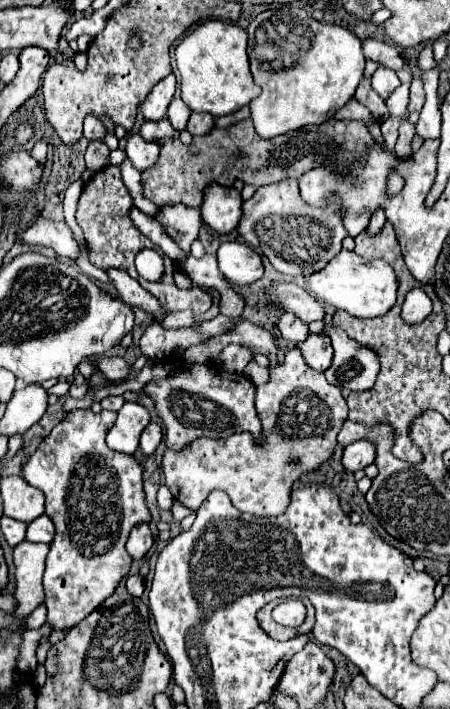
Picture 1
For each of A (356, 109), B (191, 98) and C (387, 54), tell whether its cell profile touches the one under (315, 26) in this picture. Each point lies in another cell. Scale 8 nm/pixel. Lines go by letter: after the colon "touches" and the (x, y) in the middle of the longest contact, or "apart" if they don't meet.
A: touches (342, 107)
B: touches (249, 68)
C: touches (362, 51)

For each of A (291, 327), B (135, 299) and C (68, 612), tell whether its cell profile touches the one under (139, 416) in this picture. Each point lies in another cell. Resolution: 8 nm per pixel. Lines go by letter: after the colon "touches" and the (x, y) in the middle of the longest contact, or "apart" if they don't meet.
A: apart
B: apart
C: touches (109, 446)

